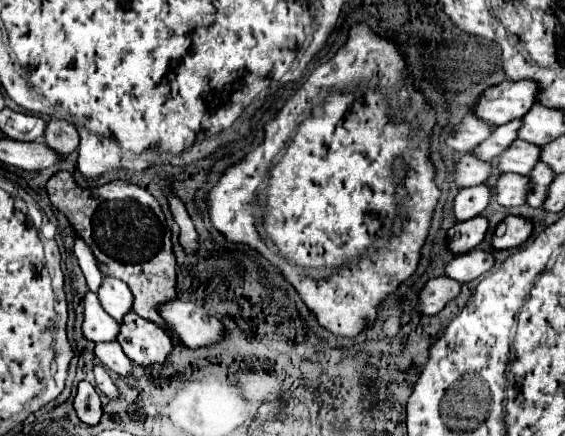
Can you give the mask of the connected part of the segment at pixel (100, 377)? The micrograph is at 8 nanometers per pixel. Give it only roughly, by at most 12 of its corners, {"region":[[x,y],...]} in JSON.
{"region":[[93,366],[95,386],[109,398],[119,394],[103,366]]}

